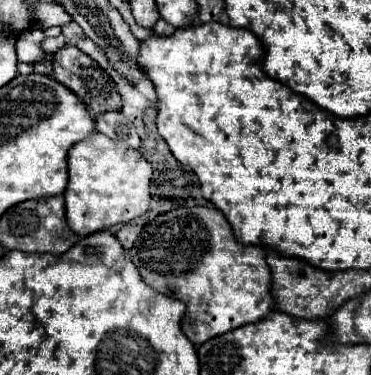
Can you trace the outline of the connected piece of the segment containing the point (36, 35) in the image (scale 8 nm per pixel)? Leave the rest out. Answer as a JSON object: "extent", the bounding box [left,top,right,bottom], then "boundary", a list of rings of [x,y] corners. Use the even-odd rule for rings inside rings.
{"extent":[16,24,46,62],"boundary":[[[32,24],[22,38],[18,38],[16,44],[16,52],[18,52],[18,60],[20,62],[38,62],[42,58],[46,58],[46,52],[42,48],[42,40],[44,40],[44,30],[38,24]]]}

